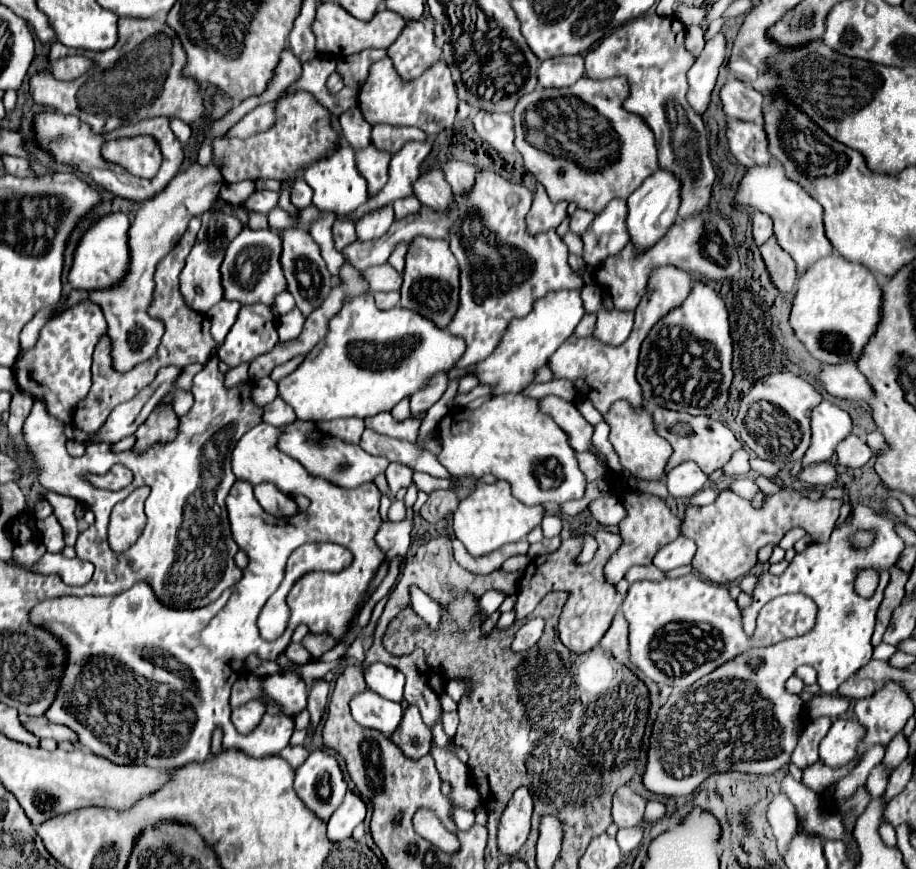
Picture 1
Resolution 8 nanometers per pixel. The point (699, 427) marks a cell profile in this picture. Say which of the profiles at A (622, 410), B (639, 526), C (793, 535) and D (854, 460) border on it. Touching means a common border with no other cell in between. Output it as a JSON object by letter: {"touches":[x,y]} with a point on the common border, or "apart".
{"A":{"touches":[661,437]},"B":"apart","C":"apart","D":"apart"}

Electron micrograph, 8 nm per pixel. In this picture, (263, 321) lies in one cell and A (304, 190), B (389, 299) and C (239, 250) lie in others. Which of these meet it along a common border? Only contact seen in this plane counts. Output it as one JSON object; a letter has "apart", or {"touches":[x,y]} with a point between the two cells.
{"A":"apart","B":"apart","C":{"touches":[259,302]}}

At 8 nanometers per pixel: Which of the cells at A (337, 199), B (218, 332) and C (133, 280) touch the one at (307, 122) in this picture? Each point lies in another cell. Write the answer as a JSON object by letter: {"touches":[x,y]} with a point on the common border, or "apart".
{"A":{"touches":[322,156]},"B":"apart","C":{"touches":[219,171]}}

